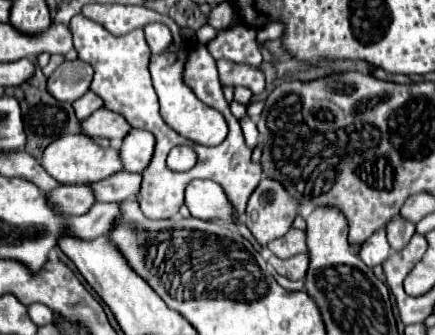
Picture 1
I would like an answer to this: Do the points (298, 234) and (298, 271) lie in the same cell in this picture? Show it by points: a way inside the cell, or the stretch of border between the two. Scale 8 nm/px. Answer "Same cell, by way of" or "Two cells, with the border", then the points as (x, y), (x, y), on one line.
Two cells, with the border (268, 253), (274, 254), (276, 255), (276, 257), (288, 258), (294, 257), (294, 255), (304, 254), (307, 252)

